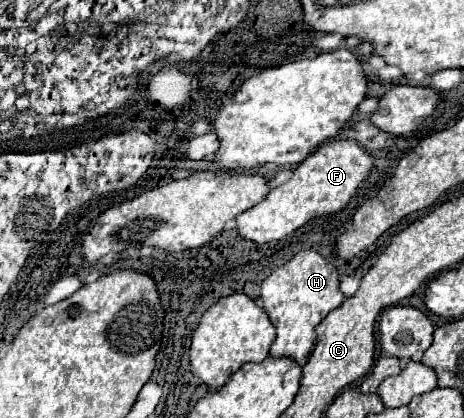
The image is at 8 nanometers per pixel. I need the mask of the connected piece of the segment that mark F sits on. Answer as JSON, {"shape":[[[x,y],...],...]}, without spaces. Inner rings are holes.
{"shape":[[[331,140],[329,144],[321,144],[293,170],[293,176],[285,184],[271,190],[265,200],[235,218],[237,234],[243,240],[255,244],[283,240],[313,216],[333,214],[341,210],[357,194],[357,186],[369,176],[369,170],[373,168],[371,160],[373,158],[369,156],[369,152],[359,148],[355,140]],[[363,158],[369,160],[363,164]]]}

